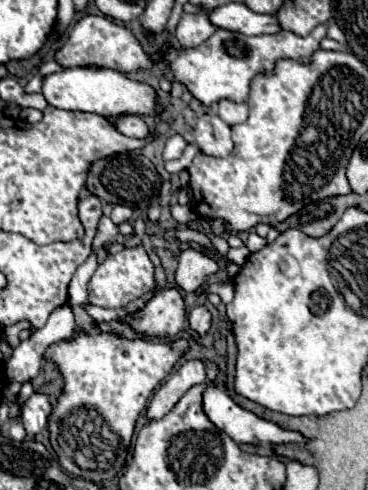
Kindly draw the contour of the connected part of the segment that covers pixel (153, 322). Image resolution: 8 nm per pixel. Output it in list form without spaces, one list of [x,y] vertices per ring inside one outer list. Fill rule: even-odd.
[[[158,290],[158,294],[130,316],[144,336],[176,336],[186,328],[186,308],[178,290]]]

